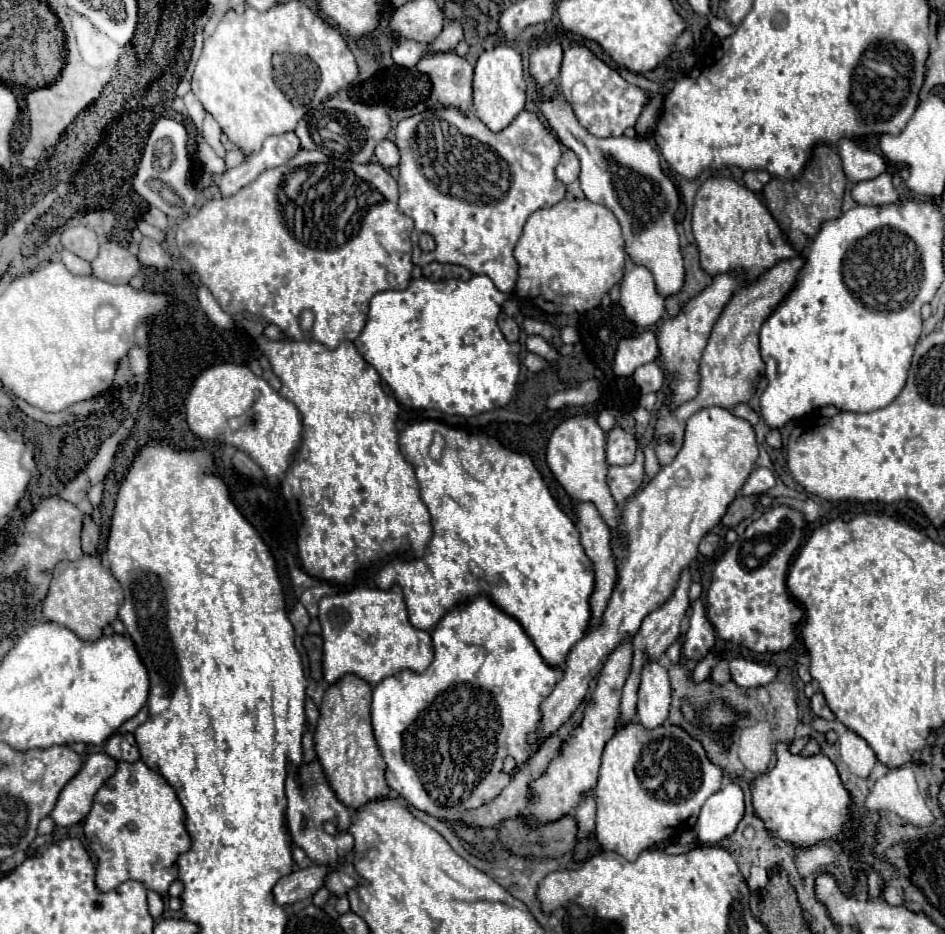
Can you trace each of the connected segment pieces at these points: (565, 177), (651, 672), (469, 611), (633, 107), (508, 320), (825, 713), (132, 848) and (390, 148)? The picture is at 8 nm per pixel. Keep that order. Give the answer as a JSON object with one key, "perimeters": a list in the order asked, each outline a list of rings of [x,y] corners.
{"perimeters":[[[[566,149],[566,151],[562,153],[562,159],[560,159],[558,167],[556,167],[556,177],[558,177],[562,183],[568,185],[568,183],[576,181],[578,175],[580,175],[580,163],[578,163],[578,157],[576,157],[574,151]]],[[[658,663],[646,665],[638,689],[638,719],[646,729],[656,729],[668,719],[670,693],[668,671]]],[[[476,597],[474,601],[466,603],[466,605],[458,605],[454,607],[440,623],[438,627],[432,631],[432,645],[434,645],[434,659],[430,663],[430,667],[416,675],[412,671],[402,671],[398,675],[392,675],[388,679],[384,679],[380,685],[374,687],[372,693],[372,729],[374,729],[374,737],[376,743],[382,751],[382,757],[386,761],[386,781],[388,785],[398,791],[410,805],[414,805],[420,811],[426,811],[438,819],[448,819],[454,821],[458,813],[466,811],[466,809],[476,809],[480,805],[484,805],[486,801],[490,801],[490,797],[496,797],[514,777],[502,773],[502,761],[506,757],[514,757],[520,765],[524,765],[532,753],[536,751],[536,745],[528,745],[526,743],[526,735],[534,729],[538,729],[540,725],[540,703],[554,691],[554,685],[562,679],[562,671],[558,667],[550,667],[544,663],[544,659],[540,657],[540,653],[536,651],[534,643],[528,639],[528,635],[524,633],[524,629],[520,627],[520,623],[516,619],[512,619],[510,615],[502,613],[490,599],[486,597]]],[[[570,45],[568,51],[564,51],[558,83],[566,101],[572,103],[574,115],[580,125],[596,137],[622,137],[628,127],[636,125],[642,109],[650,101],[644,89],[624,81],[618,71],[610,69],[606,63],[602,63],[586,47],[580,45]]],[[[500,313],[500,315],[498,315],[498,327],[500,327],[502,335],[506,337],[506,341],[510,341],[510,343],[518,341],[518,335],[520,335],[520,329],[518,329],[518,325],[514,323],[514,319],[512,319],[512,317],[508,317],[508,315]]],[[[814,693],[814,695],[812,695],[812,699],[810,699],[810,707],[812,707],[812,711],[814,711],[818,717],[828,719],[828,721],[832,721],[832,719],[834,719],[834,713],[832,713],[832,711],[830,711],[830,707],[826,705],[826,701],[824,701],[824,695],[822,695],[822,693]]],[[[118,761],[114,775],[94,795],[92,809],[84,821],[84,835],[88,847],[98,857],[96,887],[102,893],[116,889],[124,881],[140,881],[146,889],[166,897],[170,883],[178,877],[176,859],[192,847],[192,839],[186,829],[186,813],[180,799],[176,797],[174,787],[142,761]]],[[[382,139],[378,145],[376,145],[376,151],[374,151],[378,163],[384,167],[384,169],[390,169],[390,167],[396,167],[398,161],[400,161],[400,155],[398,155],[398,147],[390,141],[390,139]]]]}

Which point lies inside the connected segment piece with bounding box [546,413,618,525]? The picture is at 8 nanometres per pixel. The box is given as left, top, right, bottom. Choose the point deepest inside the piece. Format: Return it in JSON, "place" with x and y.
{"place":[575,454]}

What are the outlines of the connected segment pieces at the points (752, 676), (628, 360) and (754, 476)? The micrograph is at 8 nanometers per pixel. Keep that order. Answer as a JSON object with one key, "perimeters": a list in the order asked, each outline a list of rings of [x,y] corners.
{"perimeters":[[[[746,659],[730,661],[730,675],[740,687],[760,687],[768,685],[776,679],[778,667],[776,665],[760,665]]],[[[640,333],[632,339],[622,339],[620,349],[616,349],[614,357],[614,373],[616,375],[632,375],[640,365],[650,363],[658,357],[658,345],[654,333]]],[[[756,467],[756,469],[750,473],[748,481],[744,483],[742,495],[754,495],[754,493],[760,495],[760,493],[768,491],[770,487],[774,487],[774,483],[776,483],[776,479],[774,479],[774,475],[772,475],[770,469],[766,469],[766,467]]]]}

